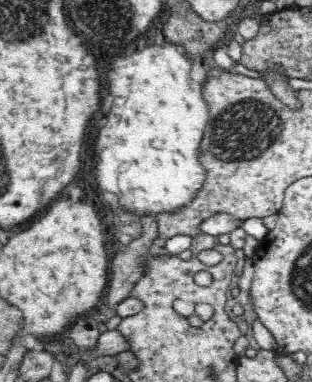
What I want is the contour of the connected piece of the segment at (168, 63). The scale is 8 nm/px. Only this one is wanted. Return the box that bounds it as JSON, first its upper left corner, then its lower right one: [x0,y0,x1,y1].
[96,39,209,217]

